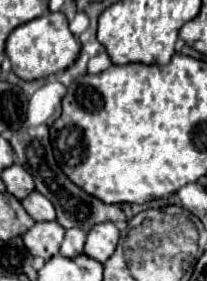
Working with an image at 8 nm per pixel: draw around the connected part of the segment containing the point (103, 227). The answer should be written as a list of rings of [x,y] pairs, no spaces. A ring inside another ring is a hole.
[[[100,223],[100,225],[94,225],[88,233],[88,239],[86,239],[86,247],[84,247],[84,253],[100,263],[106,263],[106,259],[114,253],[116,249],[116,243],[118,243],[118,229],[114,223]]]

